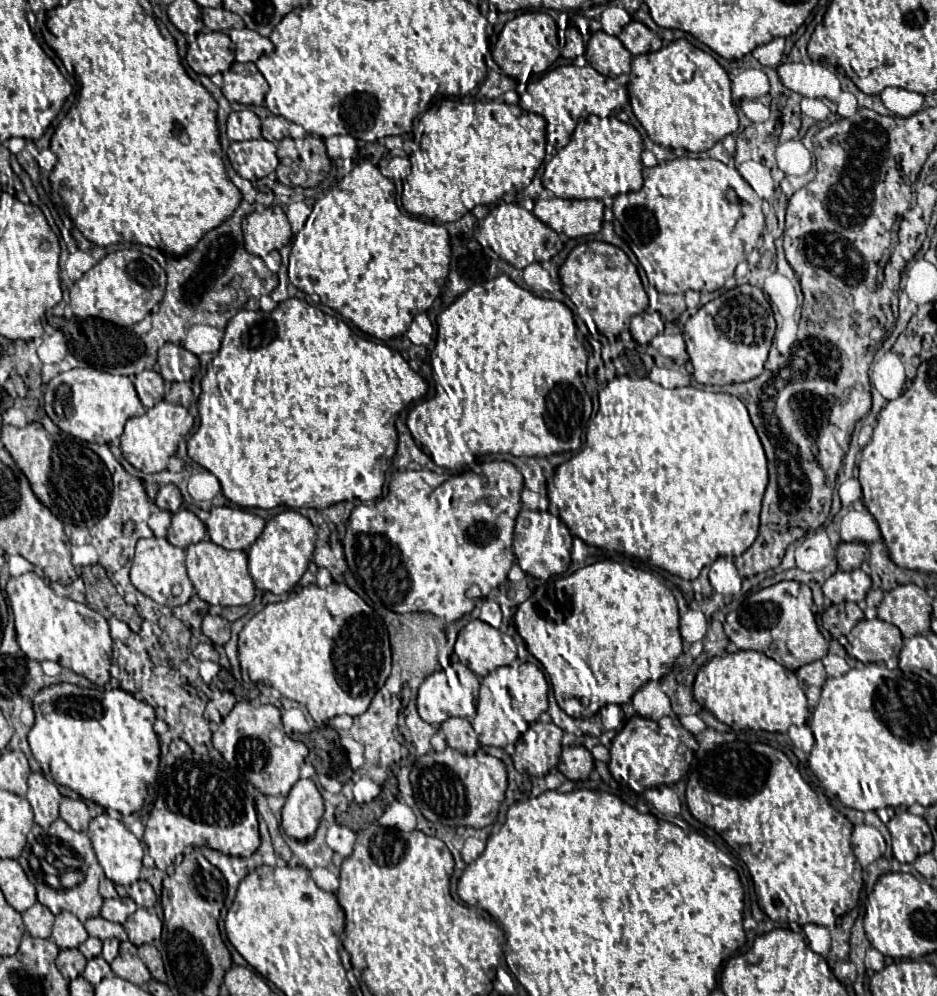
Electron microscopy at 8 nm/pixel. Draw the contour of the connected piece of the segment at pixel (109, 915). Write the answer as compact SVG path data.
M128 896L126 898L112 898L112 900L104 900L104 906L102 906L102 916L110 922L118 922L118 924L124 924L126 918L136 910L136 904L134 900L130 900Z

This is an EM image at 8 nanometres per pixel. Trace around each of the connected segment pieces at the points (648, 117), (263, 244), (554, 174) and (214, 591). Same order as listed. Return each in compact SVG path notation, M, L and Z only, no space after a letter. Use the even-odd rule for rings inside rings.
M686 38L674 40L658 52L634 56L626 88L632 110L648 138L664 148L704 152L738 130L728 72L714 56L696 48Z
M270 206L264 212L252 212L242 220L244 244L250 254L264 258L272 250L280 250L290 242L292 230L280 206Z
M588 116L580 120L572 140L556 152L556 156L546 162L542 176L544 188L552 190L558 198L596 198L618 196L622 192L638 192L642 188L642 136L626 122L616 118Z
M202 540L186 548L188 576L196 588L196 594L212 606L240 606L254 600L254 582L248 574L248 558L242 550L226 550L212 540Z

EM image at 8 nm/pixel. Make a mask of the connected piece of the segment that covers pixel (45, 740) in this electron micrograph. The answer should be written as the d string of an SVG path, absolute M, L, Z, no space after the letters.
M54 684L42 688L34 698L36 722L28 734L28 742L34 758L44 764L48 762L52 780L68 786L82 798L100 804L102 808L114 808L120 814L138 812L148 794L148 786L156 780L160 764L160 742L154 732L154 708L142 700L136 700L122 688L98 690L80 688L74 684Z

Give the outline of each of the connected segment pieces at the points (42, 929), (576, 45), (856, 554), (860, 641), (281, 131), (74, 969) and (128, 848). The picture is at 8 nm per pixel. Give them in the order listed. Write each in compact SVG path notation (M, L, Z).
M36 902L26 912L22 912L22 920L26 924L26 930L34 938L50 938L52 924L54 924L54 914L46 906Z
M569 26L566 29L566 44L561 51L561 55L567 59L574 59L585 53L585 43L577 28Z
M840 542L838 550L836 550L836 558L838 558L838 566L846 572L860 568L862 562L868 560L868 546L862 542Z
M860 620L846 636L848 654L862 664L886 662L900 654L902 634L894 624L882 620Z
M270 115L262 121L261 134L270 142L278 142L288 136L288 121L282 116Z
M68 948L68 950L60 950L58 958L56 958L56 966L58 970L64 974L64 978L72 980L76 976L80 976L84 972L86 966L86 958L82 956L82 952L78 948Z
M100 814L90 822L88 836L90 836L92 848L96 852L96 858L98 858L100 866L104 868L106 878L110 878L114 884L122 884L122 886L130 886L134 880L140 878L142 856L144 856L142 844L120 820L110 818L108 814Z

